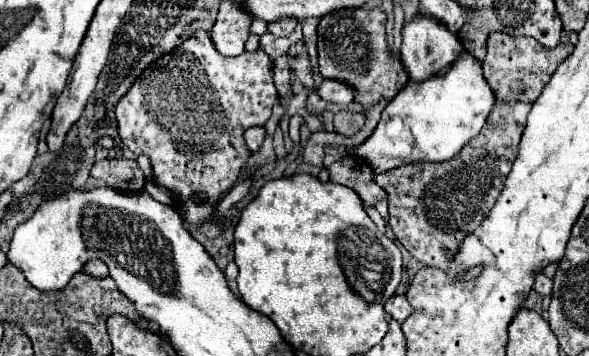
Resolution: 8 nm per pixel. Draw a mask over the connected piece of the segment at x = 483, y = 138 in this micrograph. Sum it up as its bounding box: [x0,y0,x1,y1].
[375,32,573,268]

